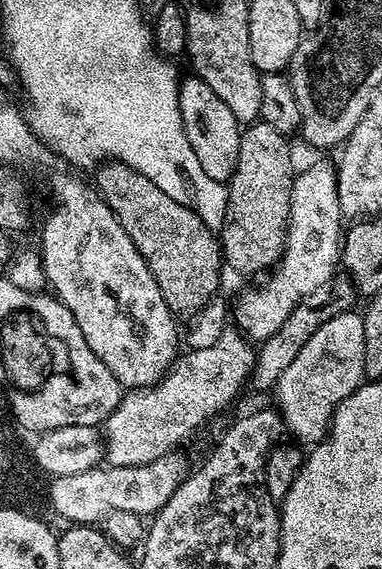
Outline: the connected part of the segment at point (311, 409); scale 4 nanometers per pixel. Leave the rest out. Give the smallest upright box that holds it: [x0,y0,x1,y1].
[273,311,365,446]

